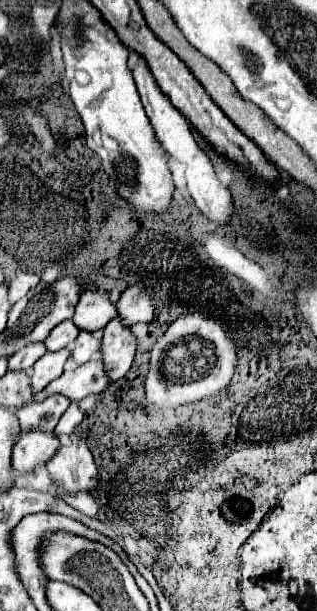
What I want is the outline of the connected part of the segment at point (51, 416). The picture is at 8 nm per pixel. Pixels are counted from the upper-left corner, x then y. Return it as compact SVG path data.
M55 394L43 402L35 402L31 406L27 404L23 408L19 408L17 418L21 422L21 430L27 432L29 428L33 428L33 430L41 430L41 432L53 432L69 404L71 402L67 398L61 398L61 394Z

